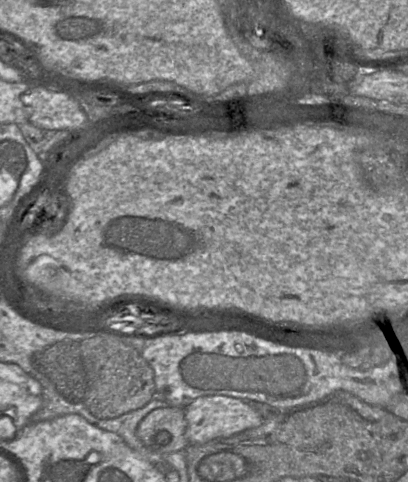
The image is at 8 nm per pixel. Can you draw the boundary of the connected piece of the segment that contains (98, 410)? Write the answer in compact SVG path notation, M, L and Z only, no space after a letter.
M103 334L80 342L87 374L84 404L99 419L110 419L145 406L156 393L154 371L142 355L115 335Z

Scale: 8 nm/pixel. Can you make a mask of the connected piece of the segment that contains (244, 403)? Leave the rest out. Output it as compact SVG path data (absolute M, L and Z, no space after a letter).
M223 395L202 396L195 399L184 408L188 445L204 444L216 438L227 438L245 430L259 427L264 419L248 401L251 400L241 400Z

